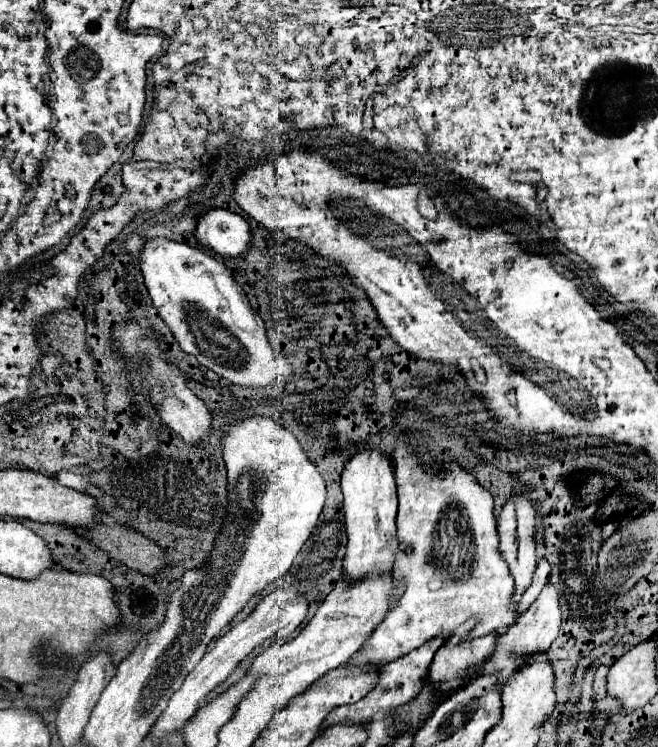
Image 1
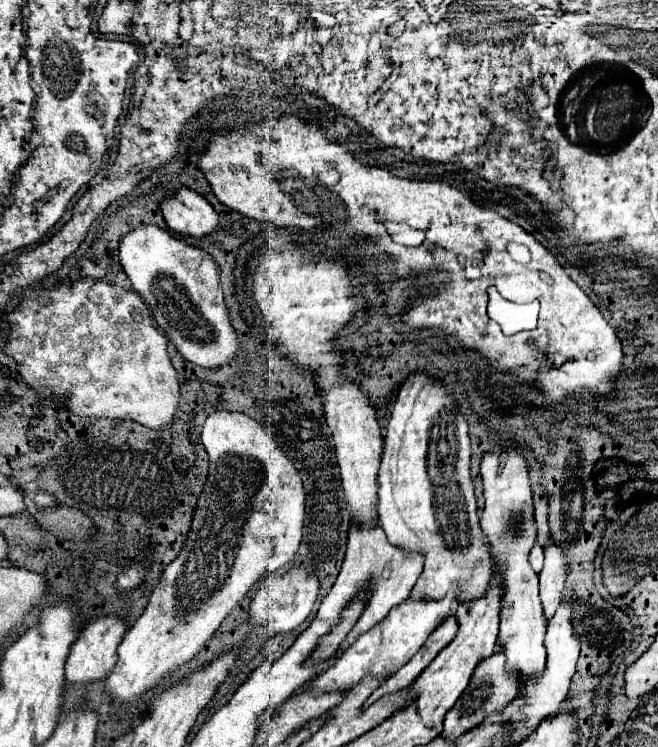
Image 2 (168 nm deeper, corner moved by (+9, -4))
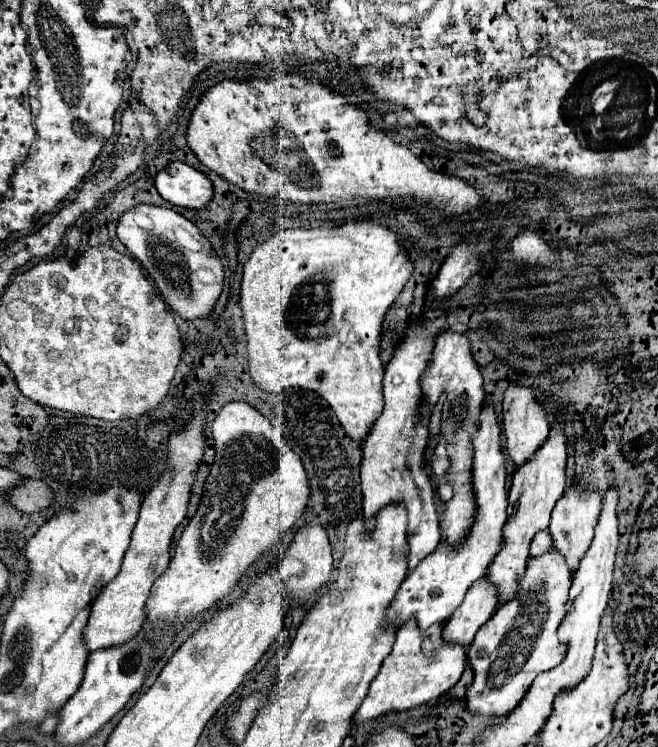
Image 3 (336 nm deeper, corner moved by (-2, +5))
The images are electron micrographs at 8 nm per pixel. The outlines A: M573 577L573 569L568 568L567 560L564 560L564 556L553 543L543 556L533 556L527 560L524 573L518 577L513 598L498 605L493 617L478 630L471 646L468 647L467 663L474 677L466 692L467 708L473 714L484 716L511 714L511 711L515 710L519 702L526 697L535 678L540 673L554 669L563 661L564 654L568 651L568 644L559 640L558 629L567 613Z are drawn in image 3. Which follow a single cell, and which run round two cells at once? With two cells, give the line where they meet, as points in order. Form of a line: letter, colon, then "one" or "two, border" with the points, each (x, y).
A: one

